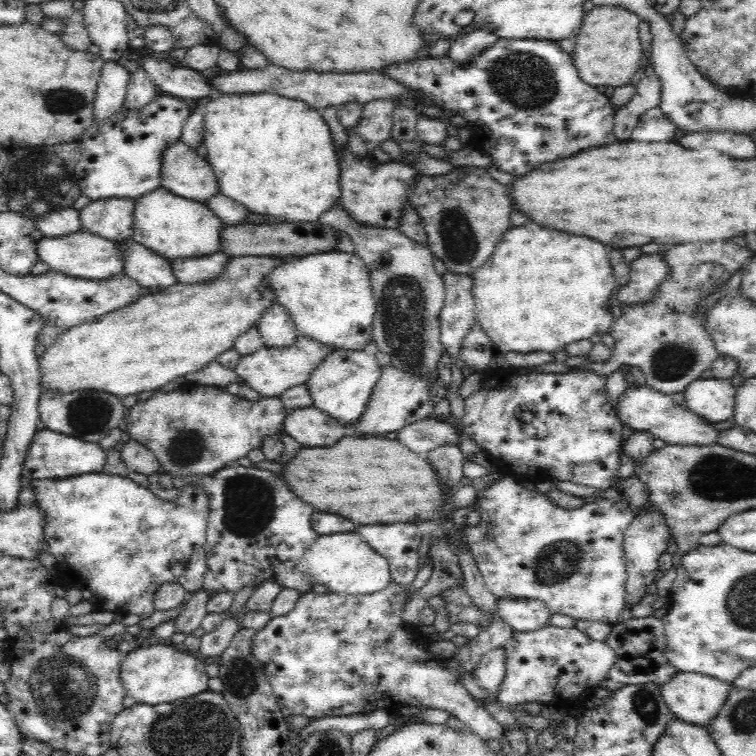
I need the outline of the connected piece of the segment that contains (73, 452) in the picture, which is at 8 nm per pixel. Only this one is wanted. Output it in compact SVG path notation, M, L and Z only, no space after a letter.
M52 430L37 431L28 446L24 464L22 464L22 478L25 482L31 479L62 479L68 476L78 476L90 473L102 473L106 464L108 451L96 442L83 442L74 436L65 436Z

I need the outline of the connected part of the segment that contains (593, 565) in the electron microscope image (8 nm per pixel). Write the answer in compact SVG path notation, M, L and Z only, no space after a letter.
M505 472L500 474L487 489L480 491L476 499L482 508L481 521L477 526L472 528L465 526L463 530L463 540L465 540L467 548L471 550L471 553L476 559L477 567L480 569L486 588L497 600L500 600L500 598L508 598L508 596L510 598L534 598L545 602L550 612L554 614L566 614L566 616L571 616L574 619L601 622L609 625L618 620L620 612L622 612L622 609L625 607L625 584L627 581L627 570L623 559L622 538L626 527L634 520L634 511L632 511L628 499L626 499L624 495L620 494L620 500L618 502L616 500L603 499L584 504L575 510L565 510L564 508L555 506L545 495L541 495L539 491L528 491L524 487L515 485L512 474Z

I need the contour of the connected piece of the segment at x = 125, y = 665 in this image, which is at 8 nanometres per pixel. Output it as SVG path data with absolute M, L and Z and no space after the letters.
M152 642L150 646L138 646L126 654L121 660L119 677L124 685L127 696L132 696L138 704L155 705L174 702L174 700L188 698L188 696L196 696L200 692L209 690L207 687L209 677L204 668L206 668L206 663L200 661L198 657L178 651L173 646Z

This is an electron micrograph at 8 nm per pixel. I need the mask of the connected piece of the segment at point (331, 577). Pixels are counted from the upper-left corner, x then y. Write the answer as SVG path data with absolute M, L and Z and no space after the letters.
M357 532L319 536L315 543L305 552L308 572L318 584L328 586L334 594L369 595L384 590L392 580L389 562L379 552L376 552Z

